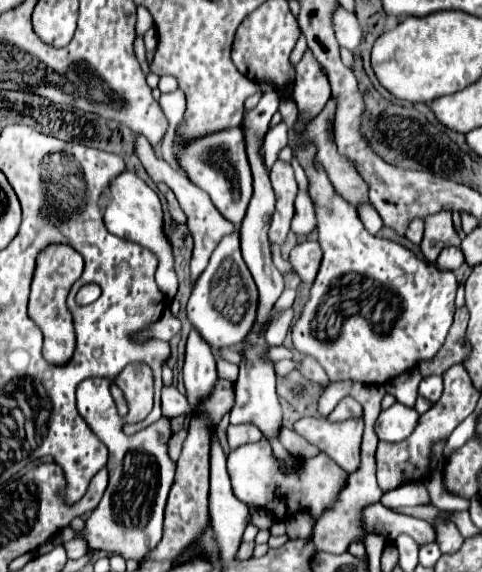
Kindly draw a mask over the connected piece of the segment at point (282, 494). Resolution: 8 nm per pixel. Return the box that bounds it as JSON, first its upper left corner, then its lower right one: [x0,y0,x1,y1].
[227,439,347,521]

